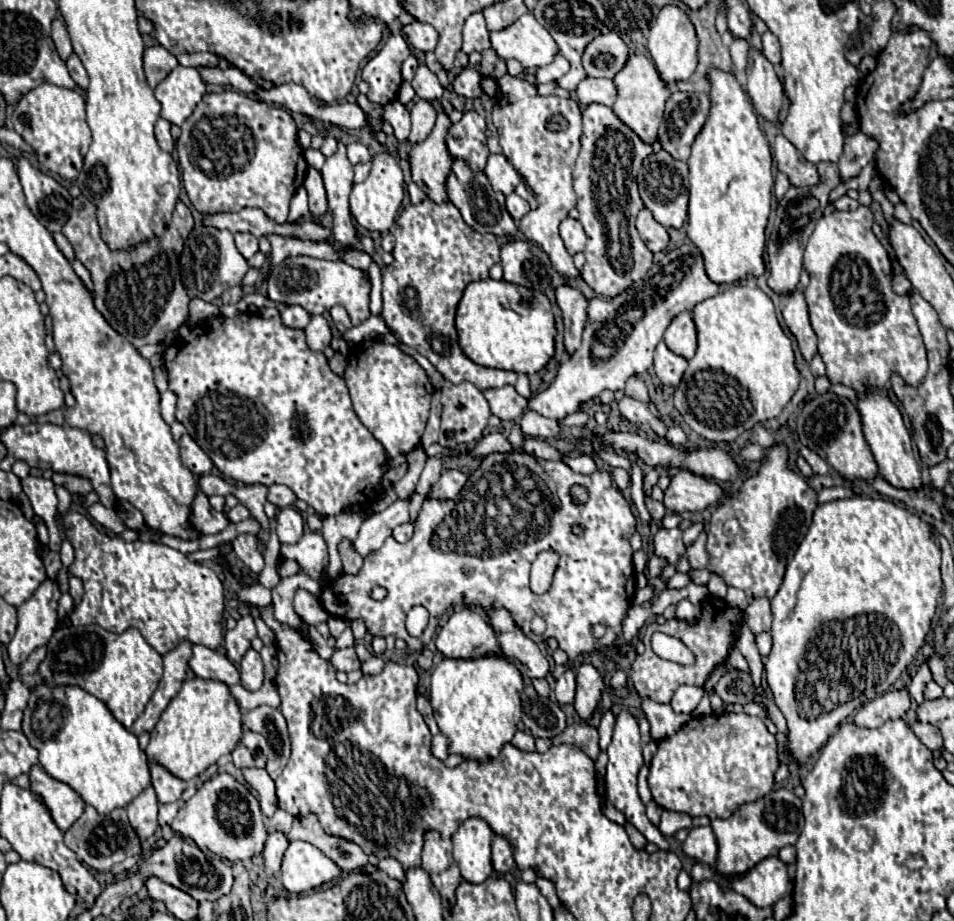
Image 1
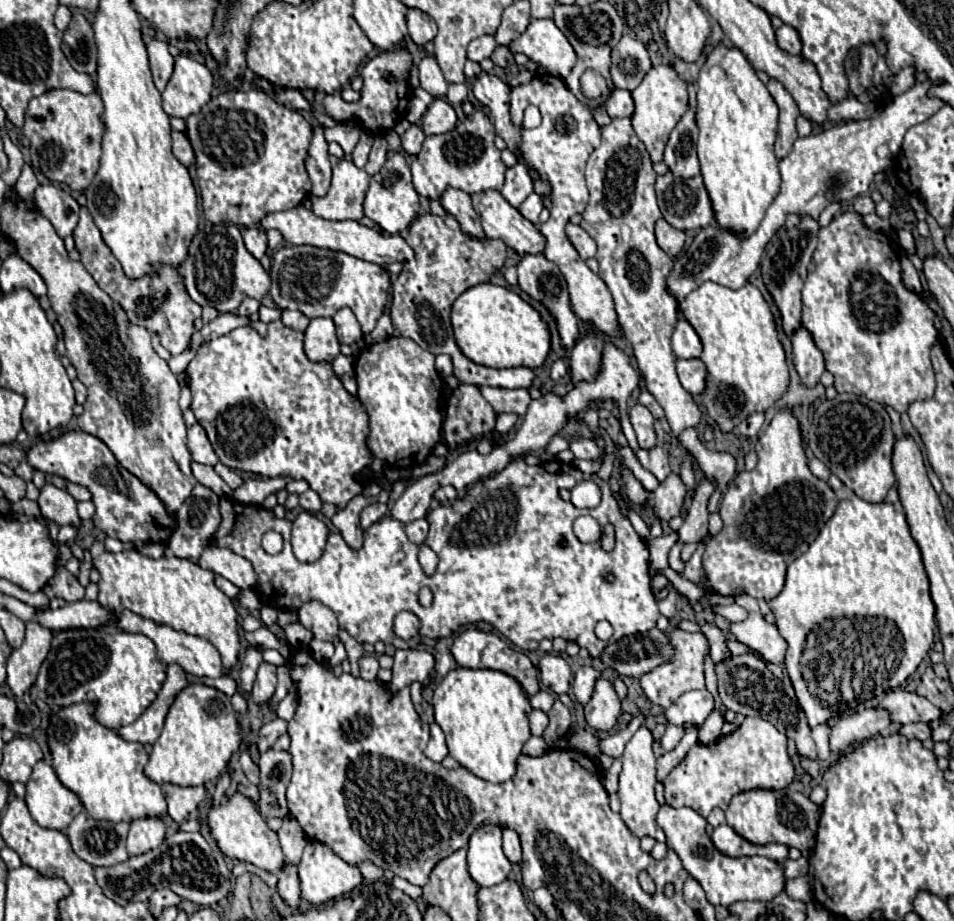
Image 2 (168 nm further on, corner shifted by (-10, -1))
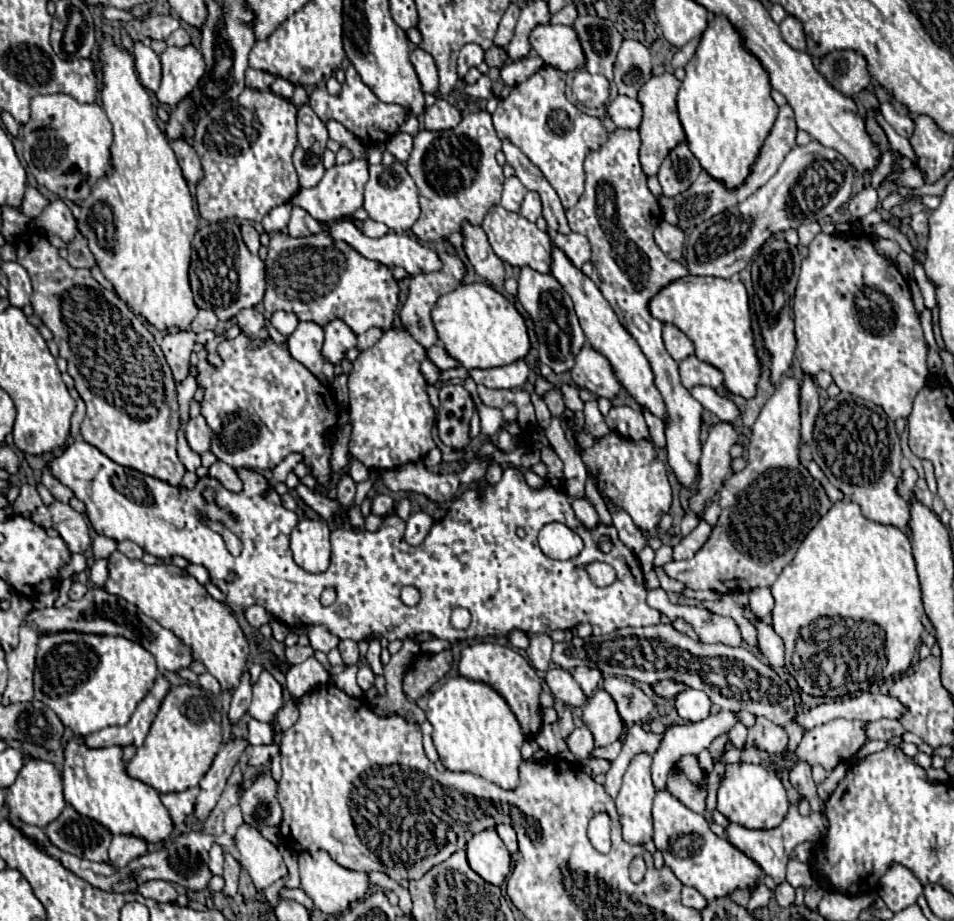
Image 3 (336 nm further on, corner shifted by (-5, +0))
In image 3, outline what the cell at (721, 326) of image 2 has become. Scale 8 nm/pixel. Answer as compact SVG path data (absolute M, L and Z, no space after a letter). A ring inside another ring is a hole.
M688 274L658 290L658 294L650 298L648 310L656 320L680 328L692 340L696 356L724 374L724 386L730 392L744 398L752 398L756 394L760 362L754 350L746 288L738 278L724 280Z

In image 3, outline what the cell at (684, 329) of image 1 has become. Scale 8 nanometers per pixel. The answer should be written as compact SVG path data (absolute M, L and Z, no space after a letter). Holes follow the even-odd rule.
M664 324L662 328L662 338L664 338L664 346L670 352L670 356L676 362L682 362L684 358L694 354L694 344L686 338L684 332L680 332L674 324Z

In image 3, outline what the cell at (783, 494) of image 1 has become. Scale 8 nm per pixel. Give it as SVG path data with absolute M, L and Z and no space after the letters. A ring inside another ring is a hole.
M788 376L776 386L752 426L746 468L732 474L718 494L722 514L712 528L708 542L694 558L668 562L662 570L692 590L730 594L758 586L772 586L782 568L794 558L806 532L810 532L832 506L822 484L800 464L798 446L800 380Z

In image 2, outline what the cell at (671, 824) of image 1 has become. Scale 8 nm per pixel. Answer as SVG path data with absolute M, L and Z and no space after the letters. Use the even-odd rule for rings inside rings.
M663 805L657 813L657 823L667 835L667 847L671 847L681 857L685 871L701 883L711 905L731 905L735 901L771 901L785 889L787 879L779 861L761 855L737 859L723 857L723 853L711 845L711 839L705 833L707 821L697 811Z

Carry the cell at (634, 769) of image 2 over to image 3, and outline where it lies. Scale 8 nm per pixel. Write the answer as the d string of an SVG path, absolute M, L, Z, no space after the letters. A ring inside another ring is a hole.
M642 752L630 762L630 766L624 774L624 780L622 780L620 794L616 796L616 808L618 808L618 816L620 816L620 824L622 824L622 836L626 842L646 844L648 840L652 840L652 834L654 834L654 828L652 828L654 794L656 794L656 788L650 778L650 754Z

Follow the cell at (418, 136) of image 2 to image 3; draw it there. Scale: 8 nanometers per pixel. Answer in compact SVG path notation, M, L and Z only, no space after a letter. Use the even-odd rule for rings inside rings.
M400 132L396 136L392 136L388 142L386 142L386 150L400 162L406 162L410 152L412 152L412 136L406 134L406 132Z

